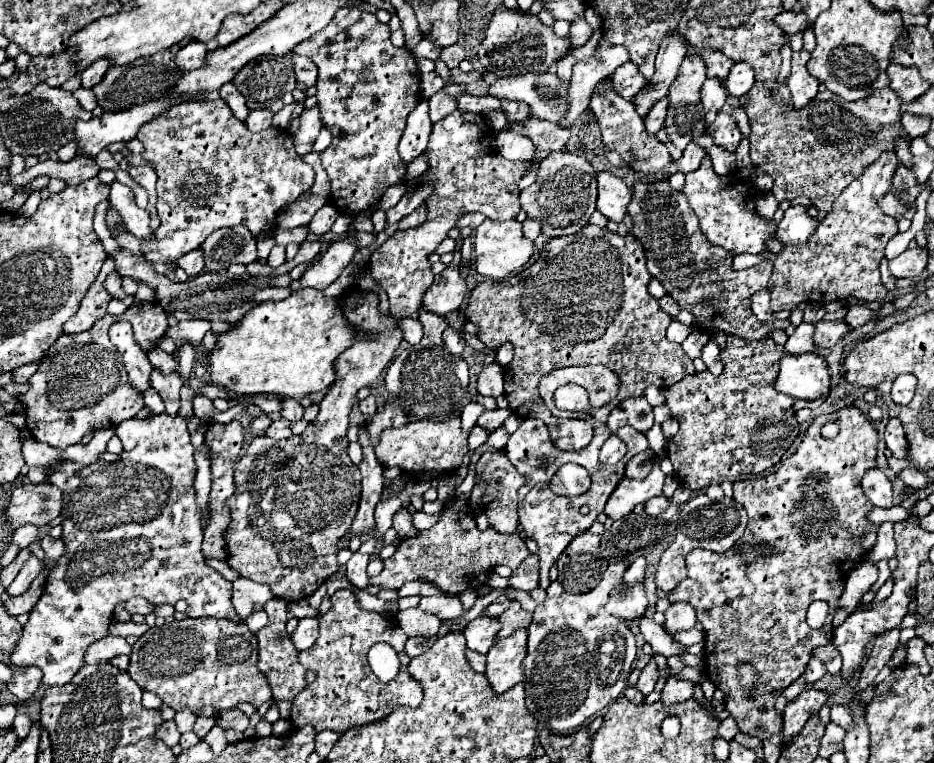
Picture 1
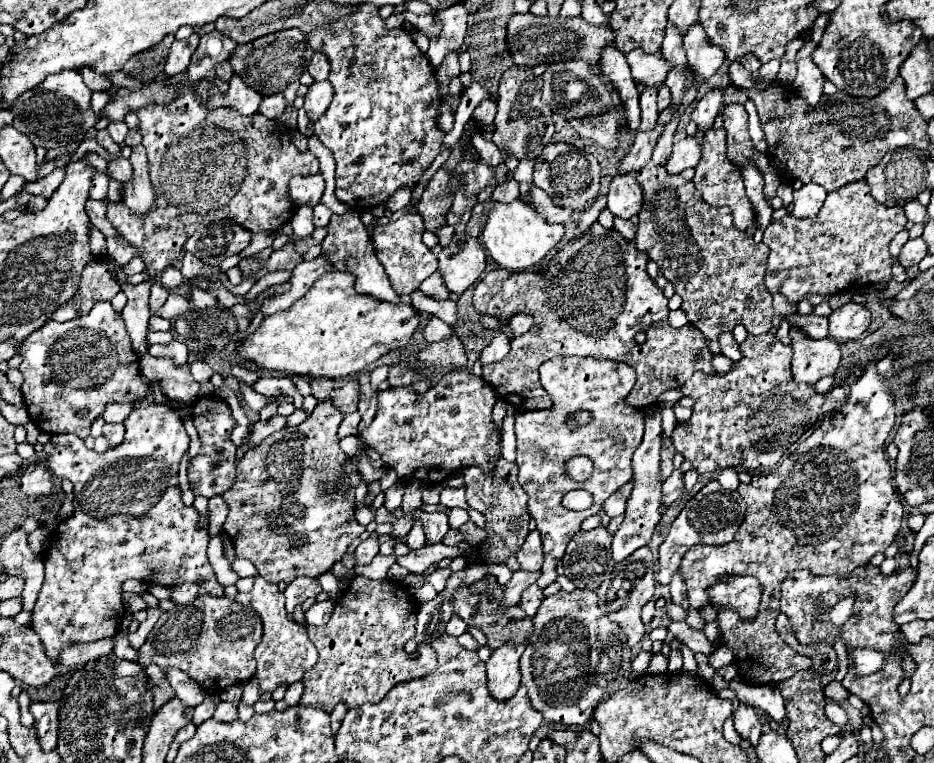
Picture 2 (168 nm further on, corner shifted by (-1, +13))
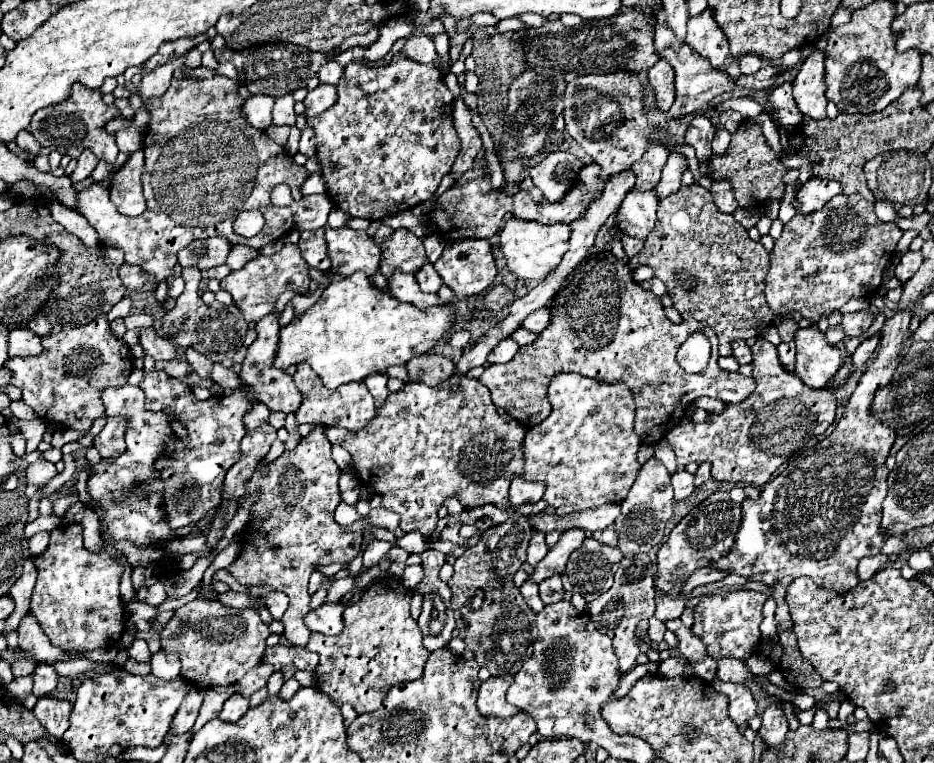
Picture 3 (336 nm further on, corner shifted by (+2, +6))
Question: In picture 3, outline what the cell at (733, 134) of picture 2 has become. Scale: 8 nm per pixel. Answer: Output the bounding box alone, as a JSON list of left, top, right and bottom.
[708,121,790,209]

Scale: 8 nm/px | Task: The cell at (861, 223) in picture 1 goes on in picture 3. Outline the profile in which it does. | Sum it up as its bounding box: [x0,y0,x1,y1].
[766,193,904,323]

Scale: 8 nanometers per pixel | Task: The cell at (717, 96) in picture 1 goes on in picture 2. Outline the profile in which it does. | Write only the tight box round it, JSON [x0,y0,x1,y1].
[691,88,725,130]

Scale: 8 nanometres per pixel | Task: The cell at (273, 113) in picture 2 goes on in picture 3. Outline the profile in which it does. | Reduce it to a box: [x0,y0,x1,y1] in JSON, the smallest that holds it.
[274,95,296,125]

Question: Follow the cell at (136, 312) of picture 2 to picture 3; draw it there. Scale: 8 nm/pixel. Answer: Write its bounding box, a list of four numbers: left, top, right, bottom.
[76,75,308,284]

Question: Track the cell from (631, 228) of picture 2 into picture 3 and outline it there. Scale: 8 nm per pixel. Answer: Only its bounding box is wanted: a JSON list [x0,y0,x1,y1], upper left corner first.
[622,235,644,257]

